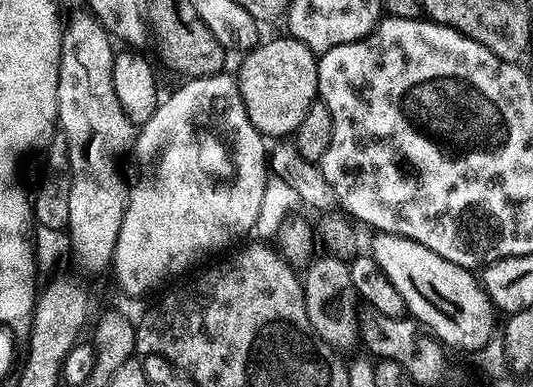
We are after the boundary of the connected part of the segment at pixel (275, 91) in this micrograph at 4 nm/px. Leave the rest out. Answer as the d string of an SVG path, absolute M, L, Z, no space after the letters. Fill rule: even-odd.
M283 36L274 38L271 42L263 41L245 55L242 67L236 70L240 96L246 105L248 120L267 139L282 140L293 135L298 129L300 120L308 116L308 108L318 98L318 58L300 40Z

